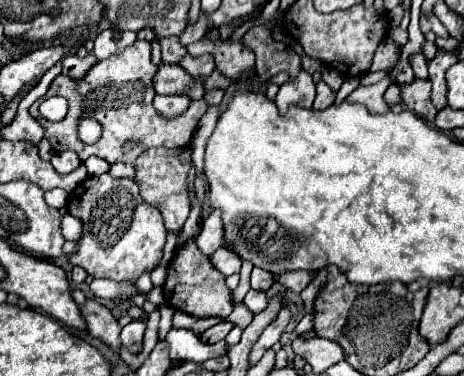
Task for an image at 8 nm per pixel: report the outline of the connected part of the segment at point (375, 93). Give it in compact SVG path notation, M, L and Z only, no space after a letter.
M387 75L385 79L381 79L381 81L375 83L375 85L367 85L367 87L361 85L359 89L355 89L355 91L347 97L347 101L365 103L371 113L385 113L385 111L389 111L389 105L385 103L383 95L385 95L385 91L387 91L387 87L389 87L391 83L393 83L393 81L391 81L389 75Z

